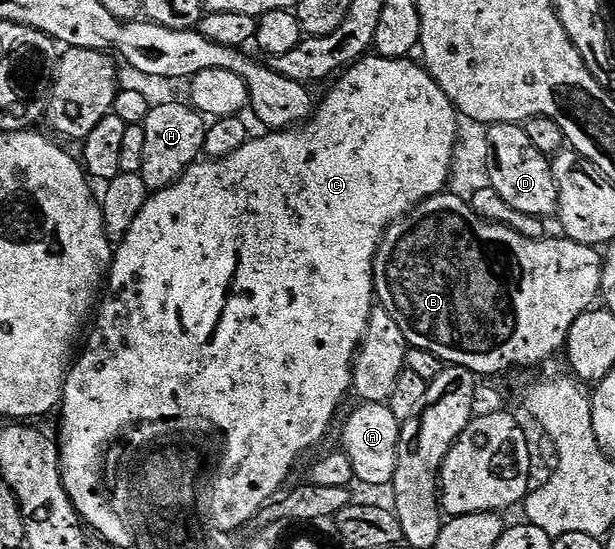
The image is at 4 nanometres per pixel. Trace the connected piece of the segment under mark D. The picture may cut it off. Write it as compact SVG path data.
M491 125L488 132L488 144L490 145L490 174L491 184L516 212L530 214L533 218L545 219L546 214L551 216L558 213L558 186L554 183L554 168L551 159L528 140L525 129L521 125Z

